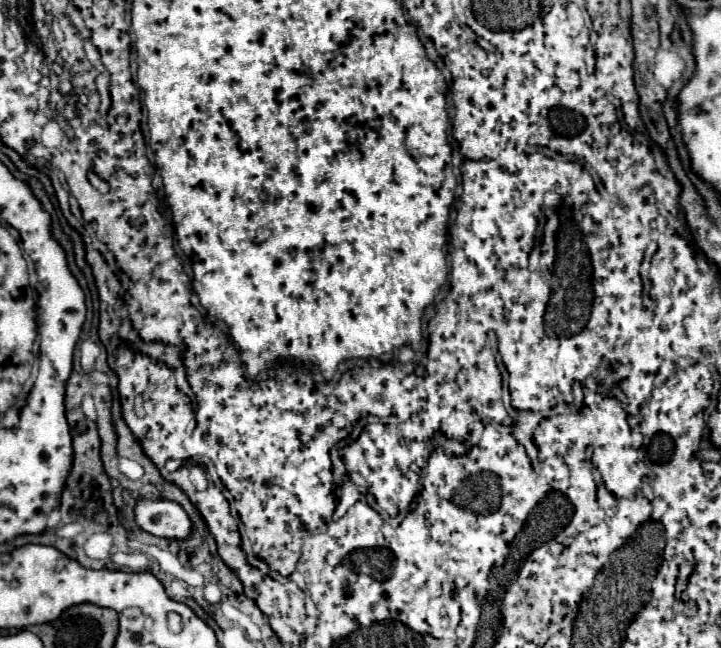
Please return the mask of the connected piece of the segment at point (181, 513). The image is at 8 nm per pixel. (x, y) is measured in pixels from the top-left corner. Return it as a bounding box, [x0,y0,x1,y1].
[135,498,191,538]

